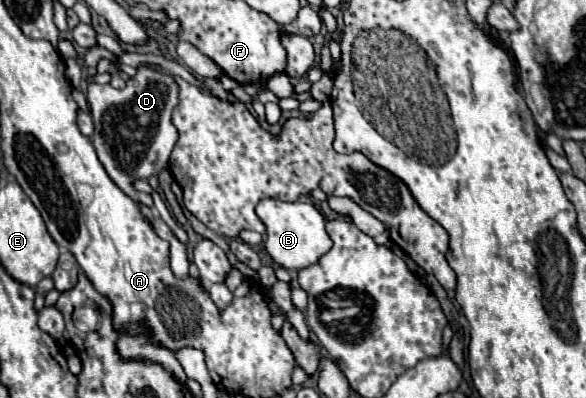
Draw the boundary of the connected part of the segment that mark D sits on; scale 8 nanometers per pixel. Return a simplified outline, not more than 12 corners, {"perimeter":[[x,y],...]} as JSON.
{"perimeter":[[140,66],[124,90],[90,82],[92,144],[124,194],[168,168],[174,76]]}

